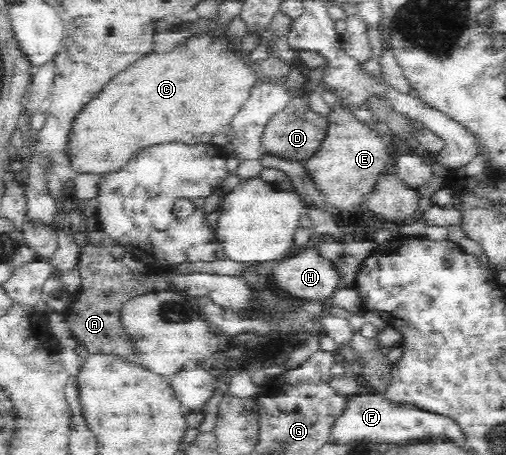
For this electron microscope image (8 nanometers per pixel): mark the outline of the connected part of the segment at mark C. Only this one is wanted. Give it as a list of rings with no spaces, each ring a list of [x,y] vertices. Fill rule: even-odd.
[[[196,35],[189,37],[164,55],[146,55],[122,73],[110,79],[78,113],[65,149],[70,170],[77,175],[100,176],[116,174],[126,163],[138,155],[142,147],[180,143],[183,145],[211,144],[214,135],[230,125],[248,99],[250,88],[258,84],[256,66],[246,64],[244,58],[228,47],[219,37]]]

